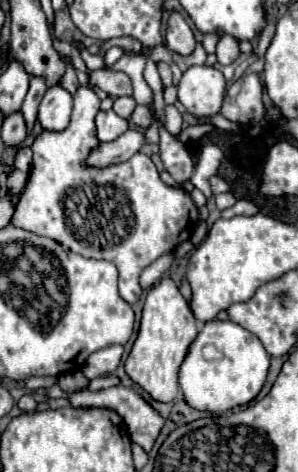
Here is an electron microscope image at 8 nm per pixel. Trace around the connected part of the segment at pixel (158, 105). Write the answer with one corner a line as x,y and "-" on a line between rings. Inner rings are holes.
150,58
146,63
146,68
144,69
143,76
153,92
154,108
157,115
160,117
162,124
164,125
165,124
165,116
164,116
165,103
163,98
164,87
158,72
157,64
154,63

